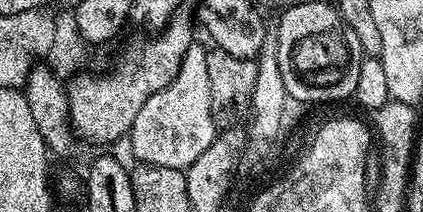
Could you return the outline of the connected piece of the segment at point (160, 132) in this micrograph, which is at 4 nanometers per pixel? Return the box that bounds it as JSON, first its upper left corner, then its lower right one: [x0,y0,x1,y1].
[130,45,218,171]

